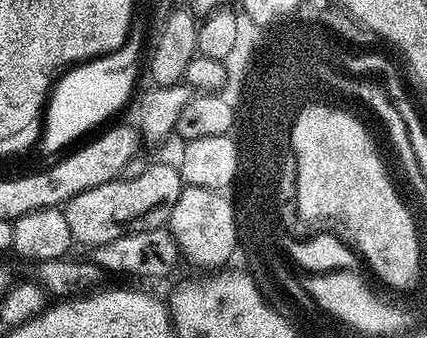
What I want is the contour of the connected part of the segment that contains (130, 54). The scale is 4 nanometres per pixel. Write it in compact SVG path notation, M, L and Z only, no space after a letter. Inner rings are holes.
M138 26L131 29L126 45L105 58L93 59L68 70L55 83L47 103L43 119L40 150L52 156L67 151L70 144L96 129L116 112L121 112L130 104L135 95L136 78L140 72L139 60L146 36Z

